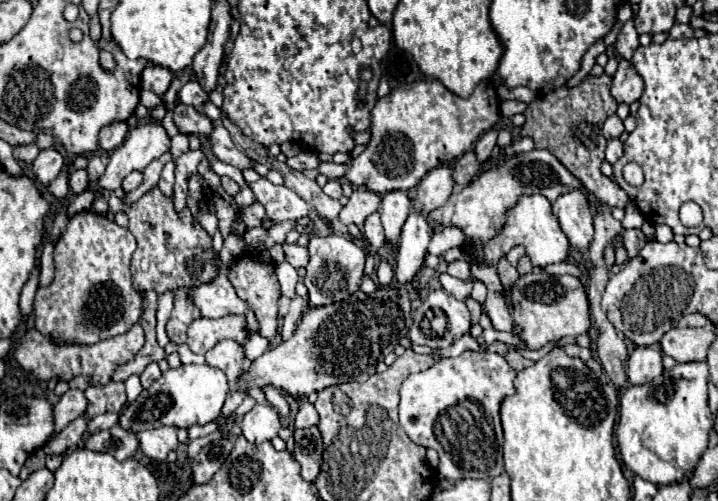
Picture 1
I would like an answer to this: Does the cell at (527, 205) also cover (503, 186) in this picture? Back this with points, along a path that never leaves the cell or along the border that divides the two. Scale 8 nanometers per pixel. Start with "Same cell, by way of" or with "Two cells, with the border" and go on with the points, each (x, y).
Two cells, with the border (476, 247), (500, 232), (505, 222), (506, 210), (516, 205), (520, 196), (538, 193), (545, 196), (551, 203)

